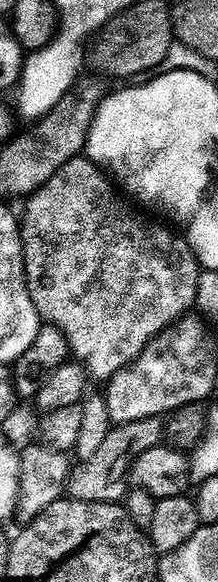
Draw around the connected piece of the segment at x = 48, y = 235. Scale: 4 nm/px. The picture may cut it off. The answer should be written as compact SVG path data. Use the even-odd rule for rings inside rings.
M80 155L67 162L46 185L42 186L36 193L24 202L25 217L20 222L21 243L25 246L25 282L29 284L29 294L33 300L33 306L46 322L56 325L62 329L64 325L77 325L81 321L81 308L85 301L149 301L161 285L197 285L199 276L199 265L193 253L190 252L189 242L180 237L172 237L165 229L152 225L149 221L140 221L123 202L117 198L118 190L114 182L103 172L100 165L94 165L88 156Z

